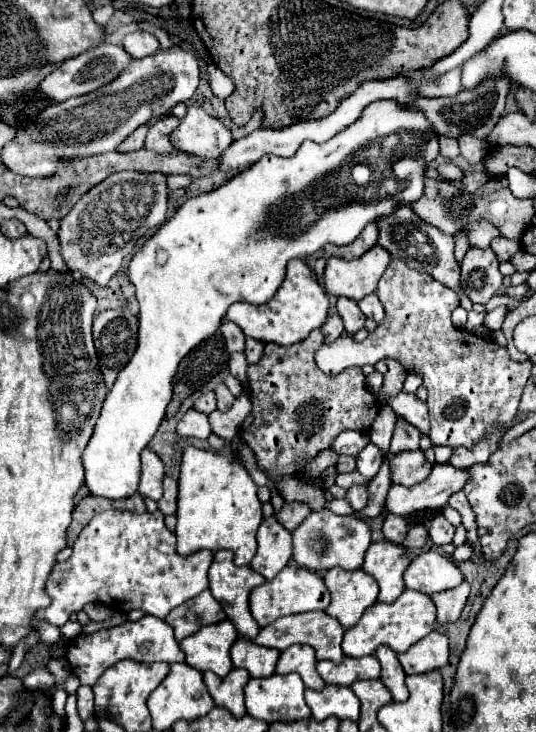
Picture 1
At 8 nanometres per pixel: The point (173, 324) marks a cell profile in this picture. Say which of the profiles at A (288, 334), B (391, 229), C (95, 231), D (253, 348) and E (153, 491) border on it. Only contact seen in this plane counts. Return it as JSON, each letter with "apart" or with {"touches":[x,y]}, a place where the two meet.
{"A":{"touches":[272,297]},"B":{"touches":[393,212]},"C":{"touches":[157,230]},"D":"apart","E":{"touches":[139,467]}}

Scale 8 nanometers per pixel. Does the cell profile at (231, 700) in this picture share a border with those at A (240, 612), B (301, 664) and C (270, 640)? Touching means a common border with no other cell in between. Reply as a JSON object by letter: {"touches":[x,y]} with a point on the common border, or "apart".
{"A":"apart","B":"apart","C":"apart"}

